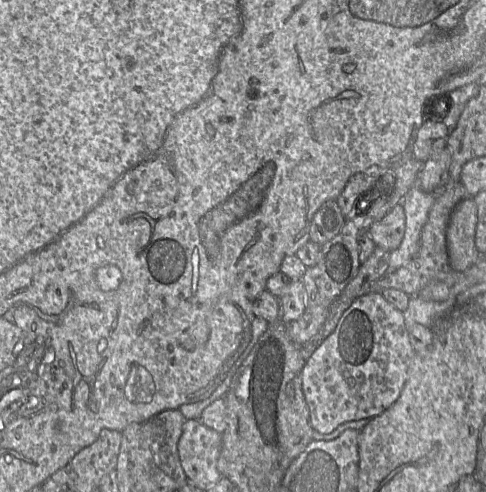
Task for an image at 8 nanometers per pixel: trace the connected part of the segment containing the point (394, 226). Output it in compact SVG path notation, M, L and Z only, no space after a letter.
M398 203L383 218L371 225L369 233L376 246L392 252L402 242L405 225L404 207L402 203Z

